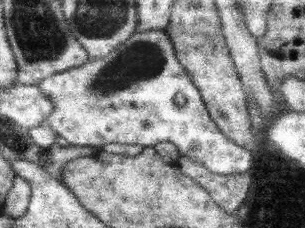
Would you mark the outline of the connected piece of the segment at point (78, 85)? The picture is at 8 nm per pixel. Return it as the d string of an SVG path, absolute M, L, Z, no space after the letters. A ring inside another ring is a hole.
M163 30L135 32L109 55L50 75L38 87L47 98L58 100L59 105L52 109L45 123L71 145L102 149L110 143L147 147L169 141L177 146L180 156L194 159L213 173L239 174L252 169L250 150L233 143L215 125L201 92L179 63ZM178 95L184 97L183 105L175 104Z

